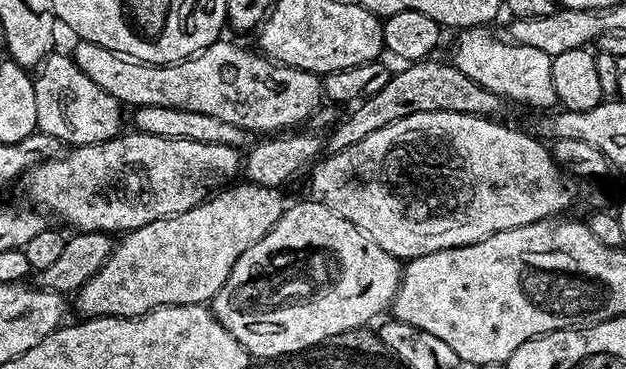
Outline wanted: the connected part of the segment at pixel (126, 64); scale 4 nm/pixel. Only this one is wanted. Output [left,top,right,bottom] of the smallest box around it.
[70,39,322,135]

